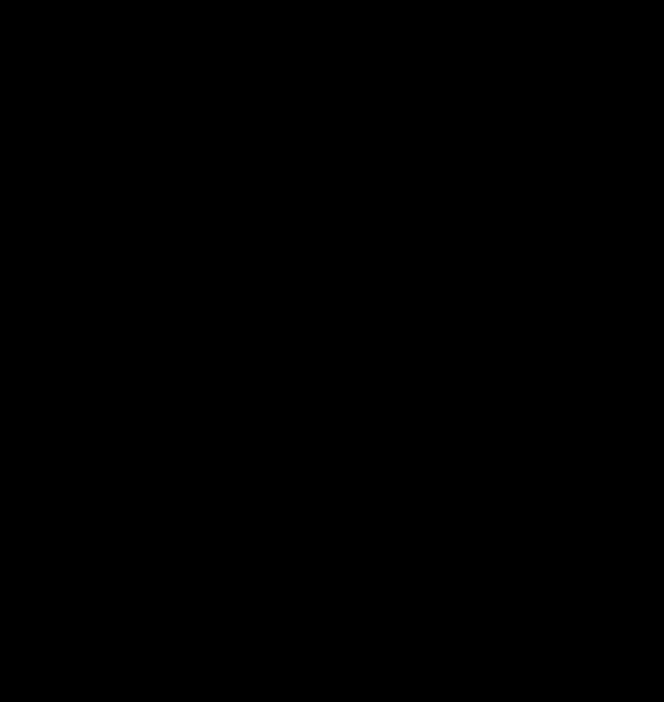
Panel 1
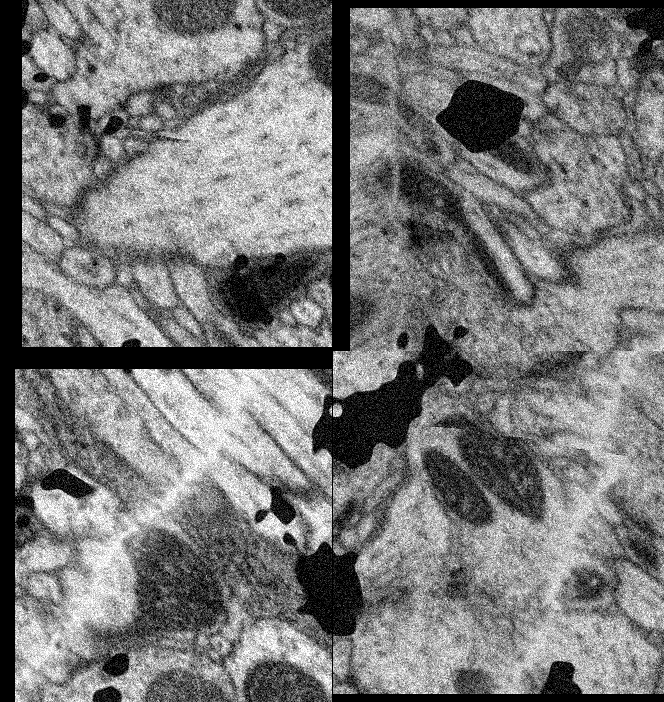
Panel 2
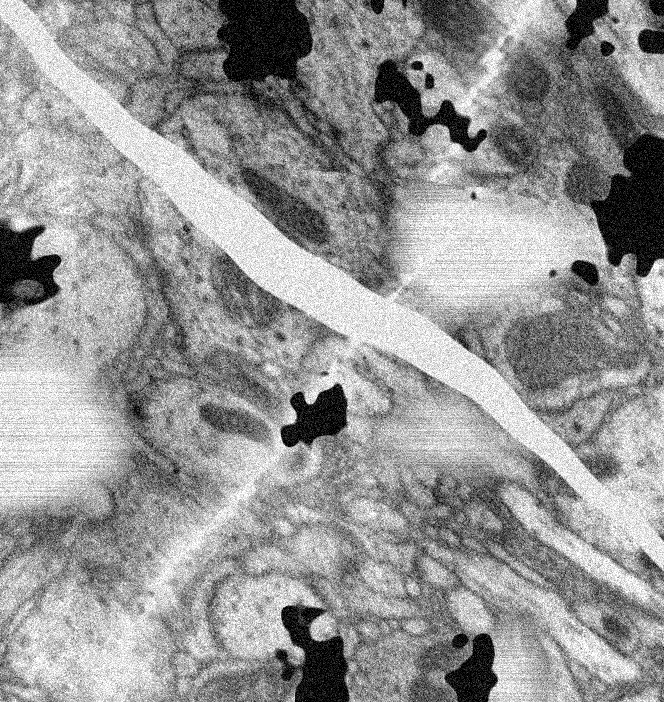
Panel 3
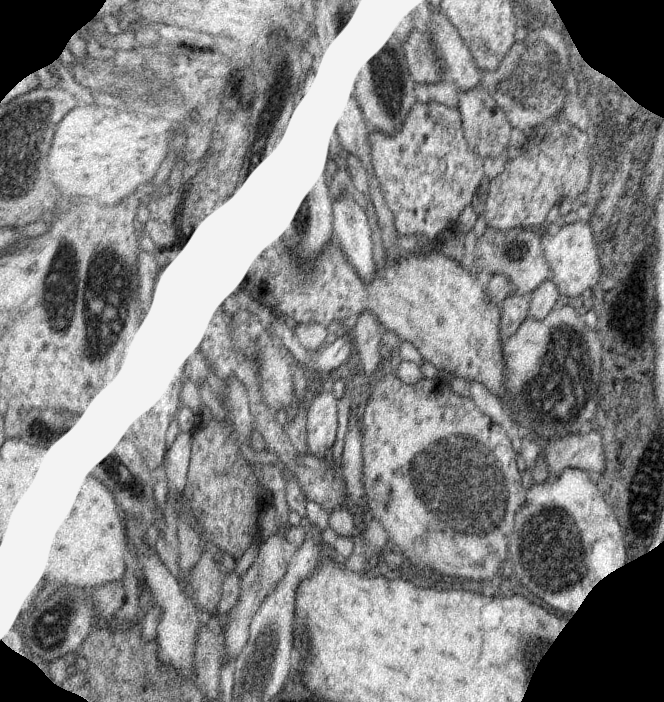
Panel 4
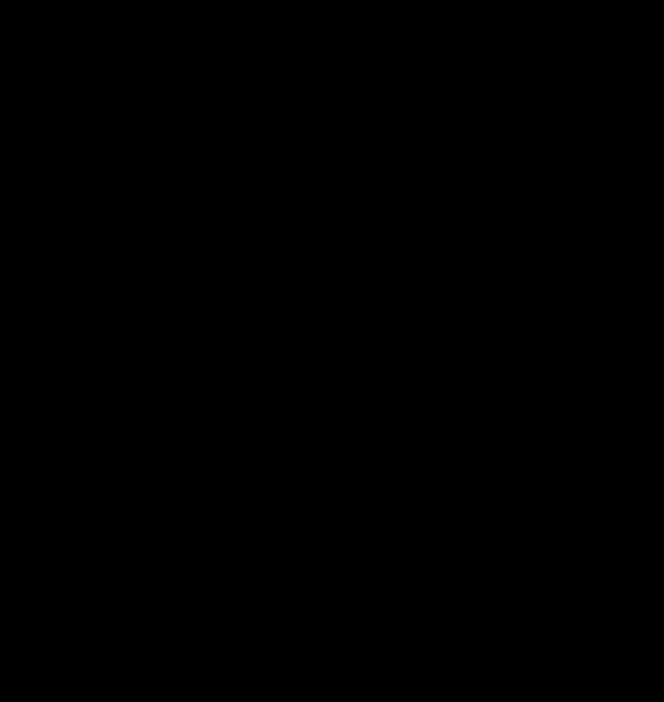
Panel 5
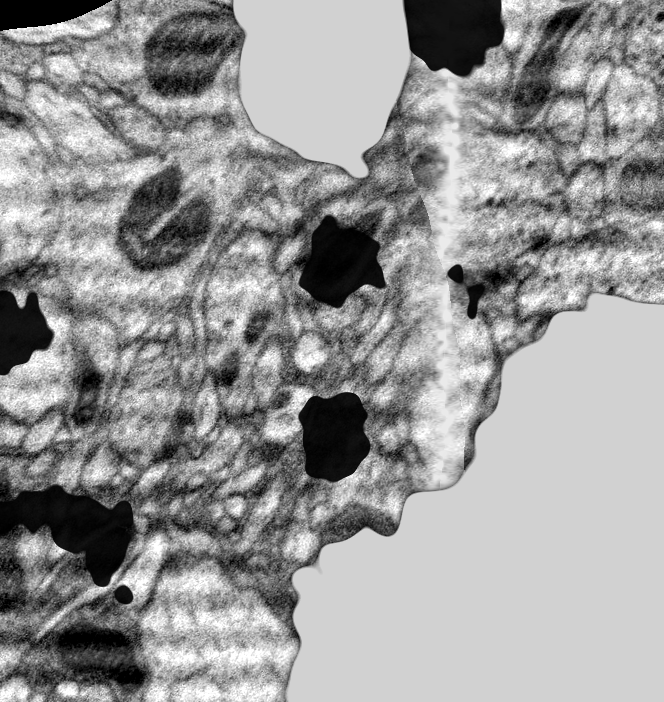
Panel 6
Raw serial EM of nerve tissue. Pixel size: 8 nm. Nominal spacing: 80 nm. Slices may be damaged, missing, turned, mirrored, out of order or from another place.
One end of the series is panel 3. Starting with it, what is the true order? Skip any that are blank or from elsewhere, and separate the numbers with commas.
3, 6, 4, 2

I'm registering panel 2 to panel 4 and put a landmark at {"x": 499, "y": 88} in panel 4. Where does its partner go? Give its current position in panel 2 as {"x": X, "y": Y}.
{"x": 568, "y": 67}

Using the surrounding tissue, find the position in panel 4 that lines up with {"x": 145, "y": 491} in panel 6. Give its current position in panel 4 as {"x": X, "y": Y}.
{"x": 262, "y": 562}

